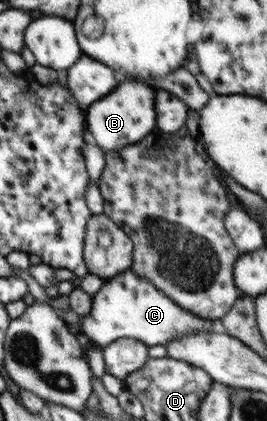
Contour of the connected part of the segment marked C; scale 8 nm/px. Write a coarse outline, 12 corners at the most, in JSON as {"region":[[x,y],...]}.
{"region":[[132,268],[106,280],[78,324],[100,348],[166,346],[211,332]]}

